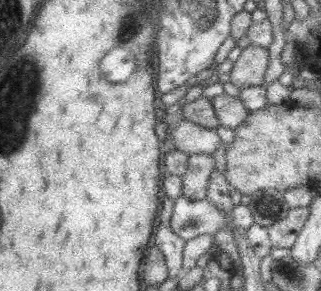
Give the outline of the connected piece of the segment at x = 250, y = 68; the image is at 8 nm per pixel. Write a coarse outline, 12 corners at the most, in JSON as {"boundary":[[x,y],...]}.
{"boundary":[[247,45],[229,70],[238,89],[263,85],[267,48]]}

